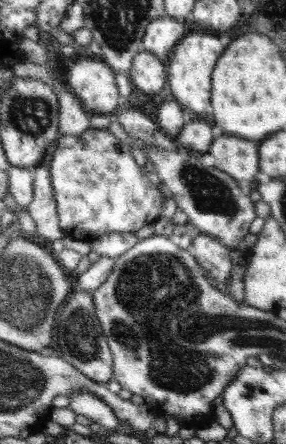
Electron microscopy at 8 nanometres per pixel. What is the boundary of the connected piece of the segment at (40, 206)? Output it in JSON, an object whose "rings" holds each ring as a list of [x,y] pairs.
{"rings":[[[38,166],[32,173],[33,200],[25,209],[35,221],[35,234],[43,236],[49,242],[63,239],[65,234],[59,226],[49,169]]]}

